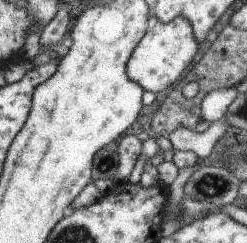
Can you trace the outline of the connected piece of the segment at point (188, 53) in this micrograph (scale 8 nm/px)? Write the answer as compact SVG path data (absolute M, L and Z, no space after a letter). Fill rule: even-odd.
M178 16L176 20L166 22L166 24L156 20L156 24L150 30L146 30L142 40L136 44L132 56L126 64L126 74L142 90L156 94L156 92L176 84L184 76L184 68L192 62L196 50L198 50L198 40L194 38L192 24L184 16Z

